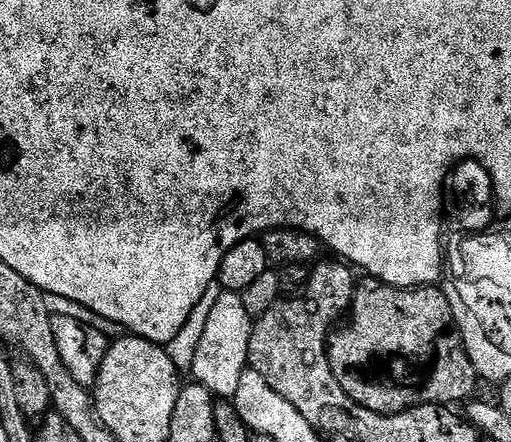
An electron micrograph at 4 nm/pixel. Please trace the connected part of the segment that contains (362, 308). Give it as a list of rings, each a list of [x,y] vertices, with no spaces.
[[[372,277],[358,282],[357,290],[353,292],[353,306],[347,312],[349,323],[342,322],[330,334],[328,342],[331,373],[335,373],[335,381],[339,381],[343,393],[347,393],[351,401],[380,415],[398,415],[410,411],[412,407],[432,403],[464,404],[476,396],[473,394],[479,384],[477,370],[475,365],[471,365],[465,342],[457,331],[457,324],[453,322],[448,294],[439,288],[437,285],[392,287]]]

